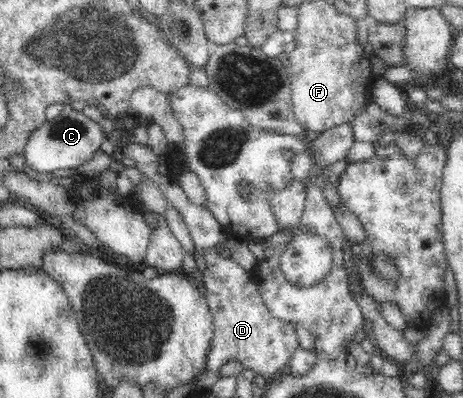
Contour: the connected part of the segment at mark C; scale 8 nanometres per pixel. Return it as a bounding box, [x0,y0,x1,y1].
[23,105,109,175]

